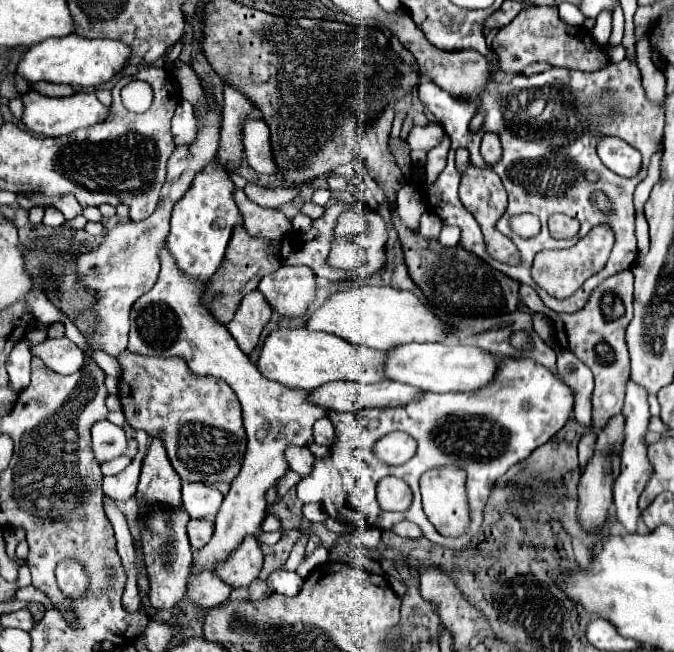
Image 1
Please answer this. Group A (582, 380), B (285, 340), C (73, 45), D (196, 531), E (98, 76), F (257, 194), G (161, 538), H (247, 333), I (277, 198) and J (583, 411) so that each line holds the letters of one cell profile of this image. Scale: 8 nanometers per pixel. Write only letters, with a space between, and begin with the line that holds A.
A J
B
C E
D
F I
G
H

